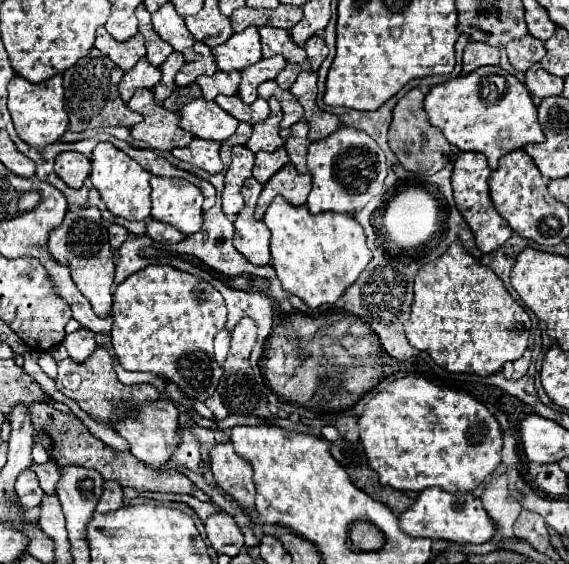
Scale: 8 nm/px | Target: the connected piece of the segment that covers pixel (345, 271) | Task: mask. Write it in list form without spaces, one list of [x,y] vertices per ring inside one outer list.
[[[279,196],[267,208],[263,222],[271,230],[271,260],[283,290],[299,296],[309,308],[335,304],[371,262],[363,226],[349,214],[321,212],[313,216],[305,206],[291,206]]]

